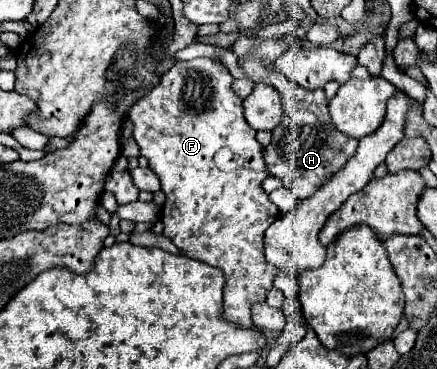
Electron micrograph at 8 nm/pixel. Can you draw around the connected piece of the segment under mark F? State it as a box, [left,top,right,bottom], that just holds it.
[128,59,278,327]

